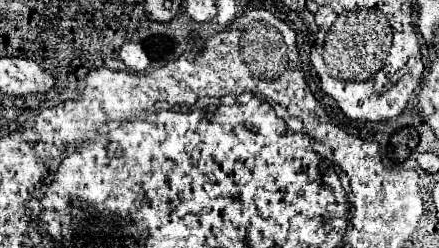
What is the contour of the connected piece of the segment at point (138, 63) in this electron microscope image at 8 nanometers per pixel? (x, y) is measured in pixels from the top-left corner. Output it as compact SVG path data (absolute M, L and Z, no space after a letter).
M125 44L125 46L121 48L121 52L119 52L119 58L121 58L131 70L135 70L135 72L147 70L147 66L149 66L149 62L151 62L141 44Z

